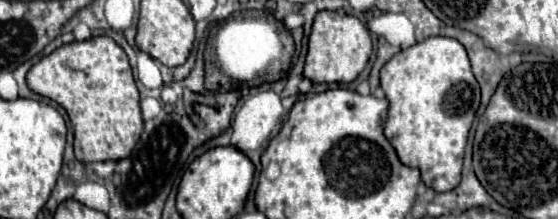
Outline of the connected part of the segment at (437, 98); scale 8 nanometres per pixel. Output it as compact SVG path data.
M431 36L395 54L381 72L381 88L389 100L389 116L385 122L385 136L397 150L405 166L419 168L421 180L435 192L449 192L461 180L461 166L469 130L479 108L479 84L471 72L471 64L463 44L453 38Z

